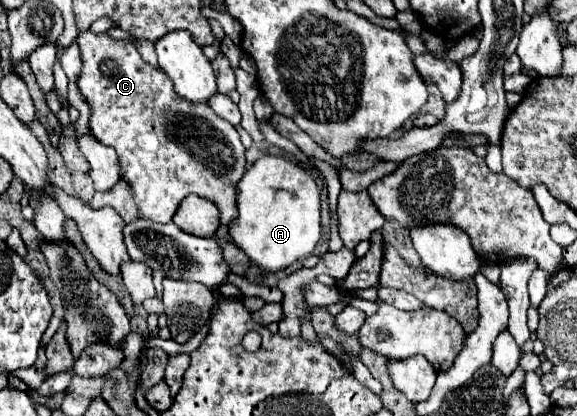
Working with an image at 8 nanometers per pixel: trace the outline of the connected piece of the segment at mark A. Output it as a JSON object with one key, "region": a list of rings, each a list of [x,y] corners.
{"region":[[[259,157],[237,185],[237,207],[239,217],[229,225],[229,233],[251,263],[267,271],[279,271],[311,255],[321,239],[321,191],[315,175],[287,157]]]}

